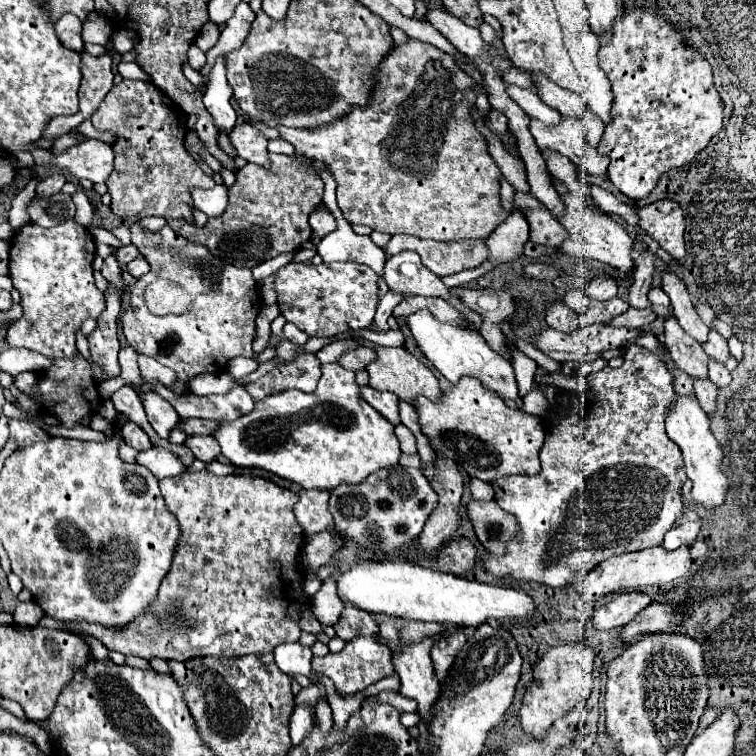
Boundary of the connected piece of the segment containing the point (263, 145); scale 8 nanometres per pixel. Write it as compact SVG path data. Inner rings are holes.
M239 123L231 135L231 145L235 147L237 155L251 161L251 163L257 163L261 167L267 169L269 165L269 157L267 157L267 139L255 129L251 127L249 123Z

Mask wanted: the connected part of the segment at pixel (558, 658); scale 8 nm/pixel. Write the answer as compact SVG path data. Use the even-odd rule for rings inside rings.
M571 643L571 645L559 645L549 649L539 665L533 671L533 681L529 683L523 705L521 705L521 727L526 735L540 739L545 731L553 725L555 719L563 717L573 709L575 705L587 701L591 689L593 689L593 649L585 647L583 643Z

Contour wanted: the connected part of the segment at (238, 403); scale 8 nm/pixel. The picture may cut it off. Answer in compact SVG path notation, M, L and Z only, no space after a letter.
M143 379L143 383L149 383L159 395L163 395L163 399L167 399L175 407L175 411L179 413L179 417L201 417L201 419L215 419L215 421L223 421L223 419L225 421L231 421L231 419L237 419L237 417L249 413L253 409L253 405L255 405L255 399L251 395L247 395L247 389L243 385L231 389L227 395L199 397L199 395L189 393L187 397L175 397L167 387L159 385L159 381L147 381L147 379Z

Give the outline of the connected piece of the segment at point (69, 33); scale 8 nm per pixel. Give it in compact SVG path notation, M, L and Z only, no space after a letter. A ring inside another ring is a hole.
M73 13L63 15L57 23L55 23L55 31L61 39L61 43L73 51L83 51L83 37L81 37L81 29L83 23L79 17L75 17Z

